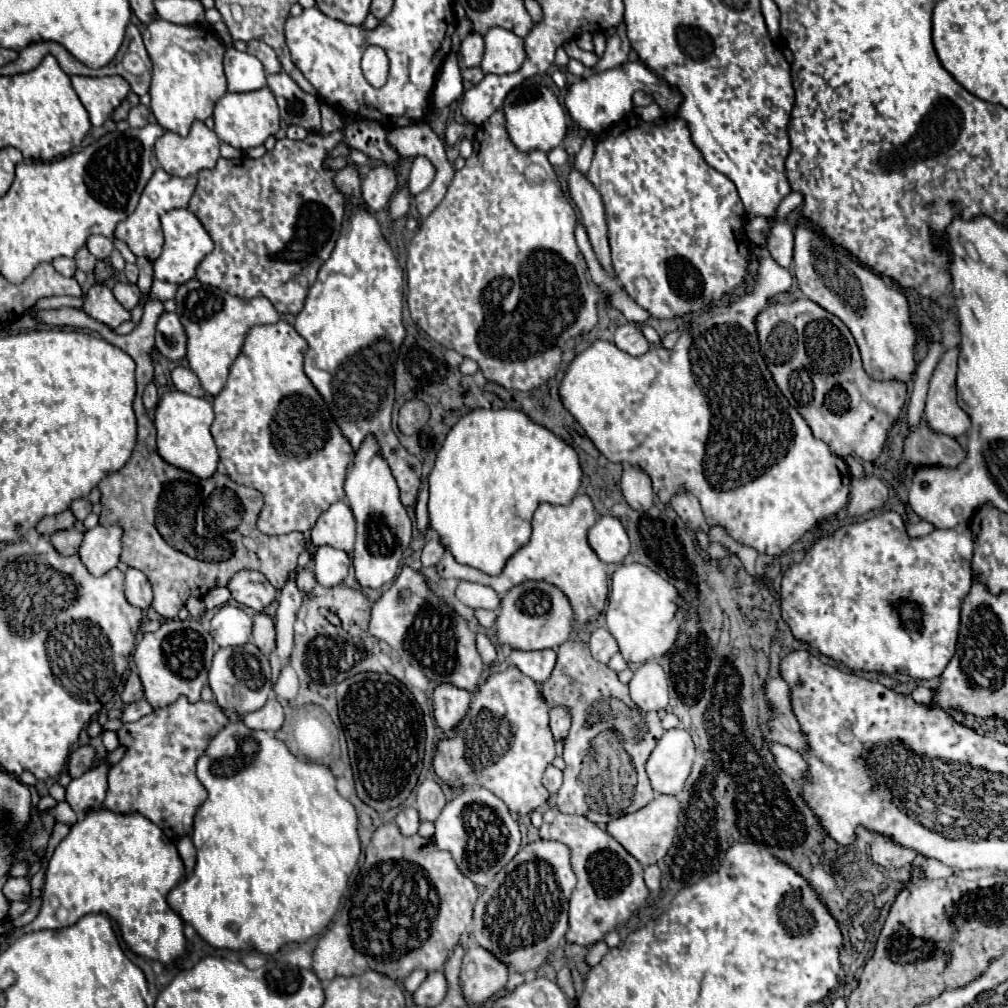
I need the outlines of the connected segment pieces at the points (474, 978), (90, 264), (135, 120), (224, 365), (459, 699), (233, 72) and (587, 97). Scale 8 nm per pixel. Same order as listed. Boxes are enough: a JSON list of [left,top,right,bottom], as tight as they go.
[[461,946,509,1004],[75,248,97,272],[127,104,149,128],[175,278,281,396],[433,684,471,734],[223,48,267,92],[565,62,681,132]]

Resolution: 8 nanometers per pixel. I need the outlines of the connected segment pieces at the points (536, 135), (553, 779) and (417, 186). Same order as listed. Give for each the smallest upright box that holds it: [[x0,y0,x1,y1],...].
[[503,80,567,152],[543,766,563,794],[409,158,435,196]]

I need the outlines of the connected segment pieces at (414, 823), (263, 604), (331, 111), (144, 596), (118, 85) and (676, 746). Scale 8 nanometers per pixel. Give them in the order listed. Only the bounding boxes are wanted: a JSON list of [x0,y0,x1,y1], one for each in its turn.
[[395,808,419,836],[227,570,277,612],[321,102,343,132],[125,568,151,610],[71,76,131,126],[647,730,695,796]]

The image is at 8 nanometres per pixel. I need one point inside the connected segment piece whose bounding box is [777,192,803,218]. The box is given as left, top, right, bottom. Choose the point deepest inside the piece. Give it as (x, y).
(793, 200)

